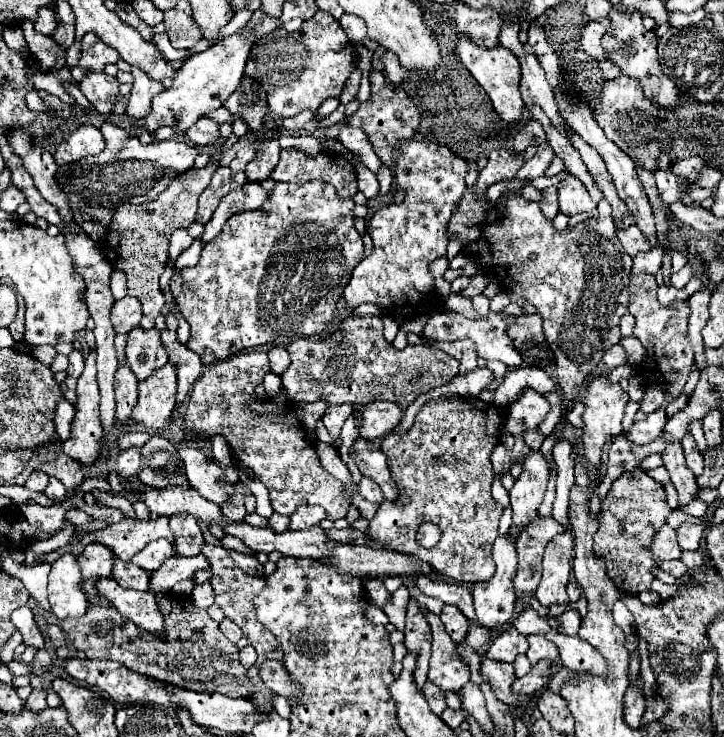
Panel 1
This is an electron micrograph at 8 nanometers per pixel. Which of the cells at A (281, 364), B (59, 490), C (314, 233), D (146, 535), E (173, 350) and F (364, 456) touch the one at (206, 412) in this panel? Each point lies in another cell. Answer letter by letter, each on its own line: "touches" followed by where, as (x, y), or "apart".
A: touches (268, 360)
B: apart
C: touches (232, 355)
D: apart
E: touches (196, 381)
F: apart

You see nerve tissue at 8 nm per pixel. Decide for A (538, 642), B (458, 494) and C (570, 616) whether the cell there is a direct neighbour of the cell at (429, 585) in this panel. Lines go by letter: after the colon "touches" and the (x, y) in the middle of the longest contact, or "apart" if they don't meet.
A: apart
B: touches (453, 580)
C: apart

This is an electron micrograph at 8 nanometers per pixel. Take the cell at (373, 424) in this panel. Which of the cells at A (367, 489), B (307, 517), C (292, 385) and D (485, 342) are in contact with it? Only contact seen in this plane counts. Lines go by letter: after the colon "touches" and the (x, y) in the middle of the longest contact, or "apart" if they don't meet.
A: apart
B: apart
C: touches (385, 401)
D: apart

